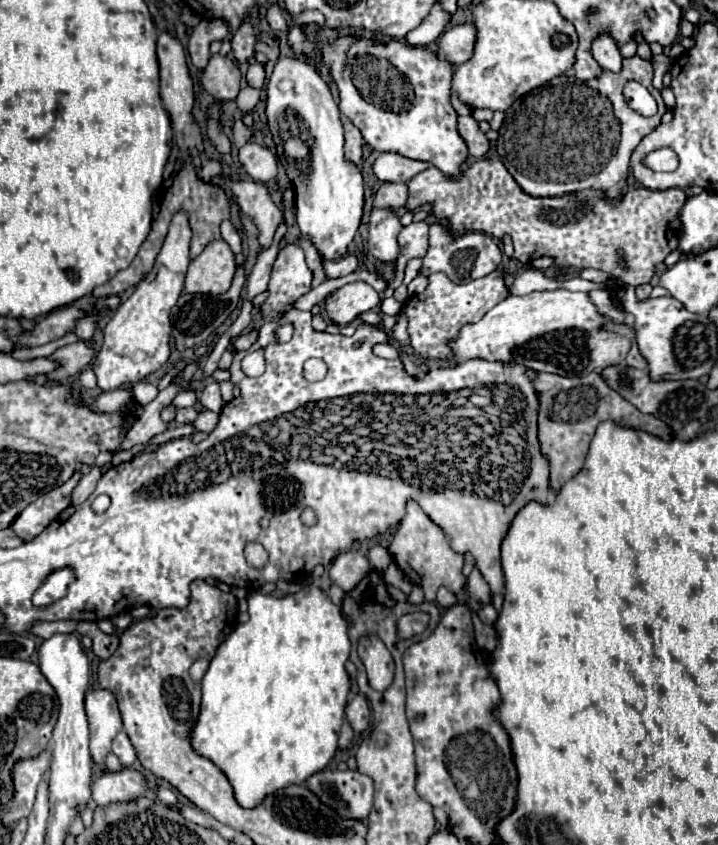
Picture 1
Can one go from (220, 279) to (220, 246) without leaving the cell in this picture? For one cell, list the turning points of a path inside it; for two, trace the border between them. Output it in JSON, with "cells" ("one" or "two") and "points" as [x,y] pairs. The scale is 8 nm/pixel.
{"cells":"one","points":[[210,265]]}

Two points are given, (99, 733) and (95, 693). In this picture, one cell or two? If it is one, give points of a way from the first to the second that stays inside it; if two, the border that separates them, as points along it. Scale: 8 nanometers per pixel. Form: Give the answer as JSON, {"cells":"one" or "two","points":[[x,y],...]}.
{"cells":"one","points":[[100,732]]}

